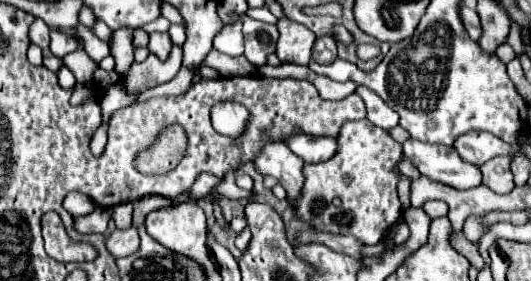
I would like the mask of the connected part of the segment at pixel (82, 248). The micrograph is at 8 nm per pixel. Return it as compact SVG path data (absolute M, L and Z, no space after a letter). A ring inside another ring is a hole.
M46 212L42 216L42 236L46 242L46 252L60 262L90 262L98 256L98 250L90 242L76 242L68 238L66 228L56 212Z

